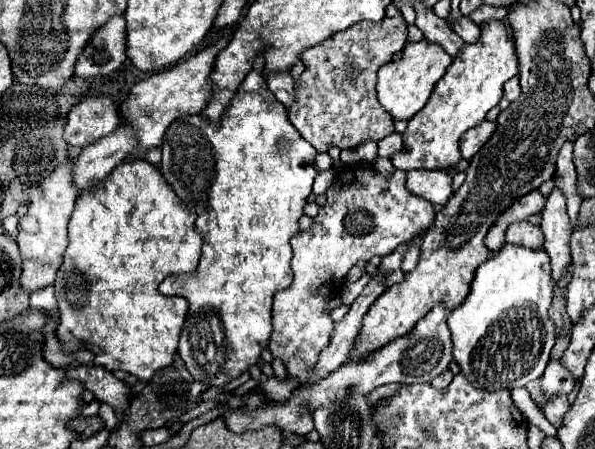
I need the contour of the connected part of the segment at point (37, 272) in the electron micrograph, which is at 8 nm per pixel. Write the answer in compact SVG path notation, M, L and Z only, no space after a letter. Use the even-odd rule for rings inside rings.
M70 150L66 160L48 178L44 178L40 184L34 184L28 192L30 208L28 208L28 214L20 218L18 238L16 238L20 246L20 256L22 256L20 284L28 292L40 290L44 286L52 286L56 280L56 272L62 264L62 254L68 246L68 222L72 216L74 202L80 194L72 178L74 158L76 158L76 152Z

